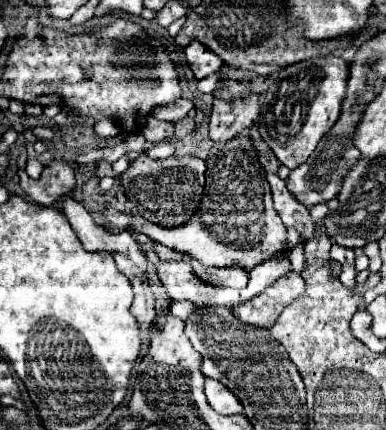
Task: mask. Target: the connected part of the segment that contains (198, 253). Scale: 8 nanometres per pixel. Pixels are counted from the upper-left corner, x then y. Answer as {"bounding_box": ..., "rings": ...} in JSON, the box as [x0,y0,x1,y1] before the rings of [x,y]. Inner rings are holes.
{"bounding_box":[102,132,290,272],"rings":[[[248,132],[240,134],[240,138],[236,136],[234,142],[214,146],[210,150],[206,158],[206,186],[202,198],[204,198],[204,214],[194,214],[188,222],[174,228],[164,228],[142,216],[130,216],[118,212],[112,204],[108,204],[102,210],[102,214],[106,218],[108,232],[144,234],[152,242],[158,242],[180,254],[196,258],[204,266],[216,266],[216,268],[242,266],[246,272],[250,272],[254,266],[258,266],[258,262],[272,258],[274,252],[278,250],[290,252],[286,228],[272,204],[266,172],[256,158],[256,150],[252,146]]]}

